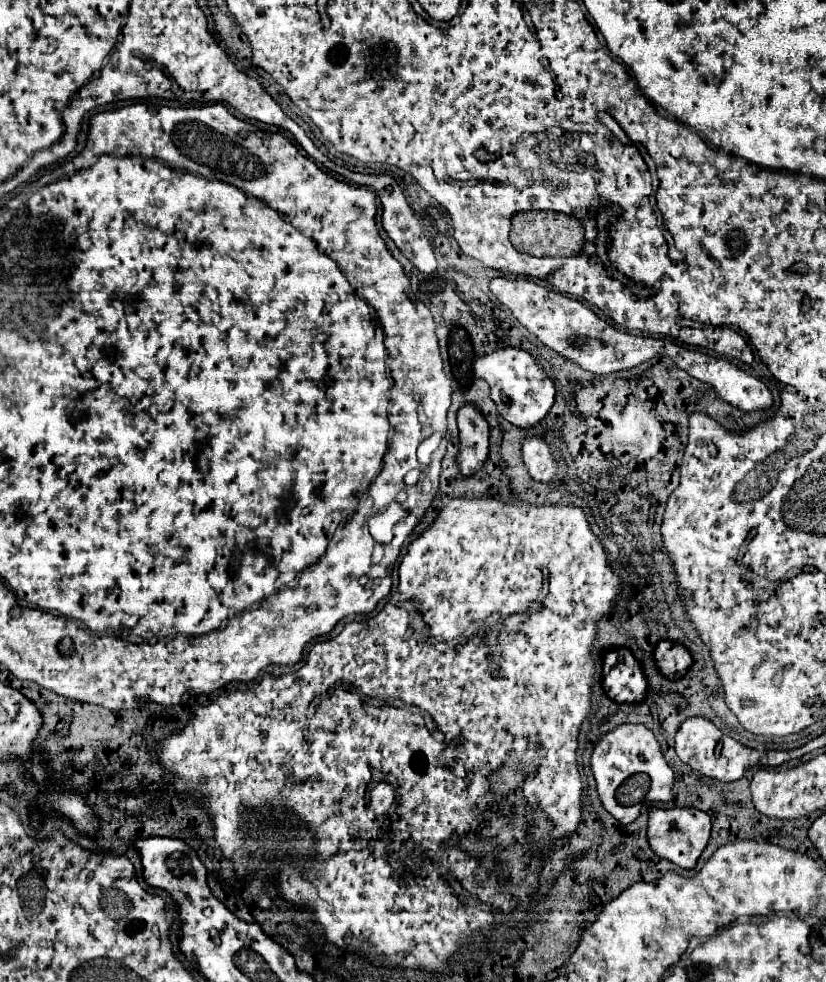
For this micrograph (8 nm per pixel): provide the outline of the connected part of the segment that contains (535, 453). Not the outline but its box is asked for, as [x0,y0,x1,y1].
[521,434,557,482]

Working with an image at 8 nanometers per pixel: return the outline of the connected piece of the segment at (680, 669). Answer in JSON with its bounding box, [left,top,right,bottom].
[655,640,693,678]

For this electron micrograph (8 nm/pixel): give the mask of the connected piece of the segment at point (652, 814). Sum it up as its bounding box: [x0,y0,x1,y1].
[647,808,711,868]

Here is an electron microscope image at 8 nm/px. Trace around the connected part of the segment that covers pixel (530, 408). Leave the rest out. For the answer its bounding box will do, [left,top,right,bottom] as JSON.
[475,348,555,428]

